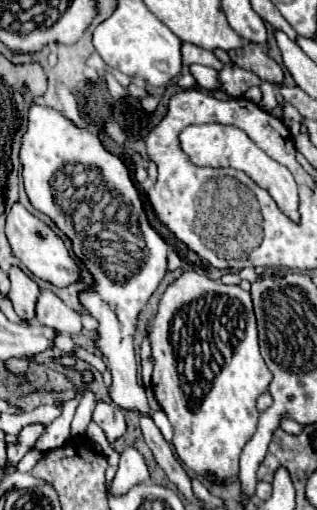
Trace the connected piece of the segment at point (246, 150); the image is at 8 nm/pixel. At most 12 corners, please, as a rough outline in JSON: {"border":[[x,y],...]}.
{"border":[[190,125],[194,165],[244,171],[290,221],[300,219],[292,173],[242,129]]}

